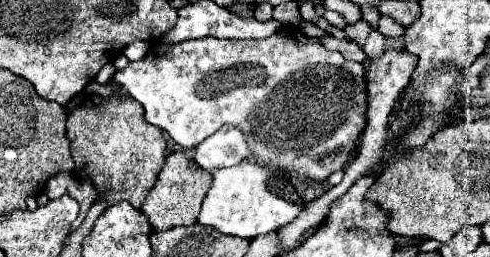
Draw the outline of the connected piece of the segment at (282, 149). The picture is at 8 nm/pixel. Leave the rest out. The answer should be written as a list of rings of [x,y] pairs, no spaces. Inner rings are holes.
[[[282,29],[280,33],[256,41],[204,37],[168,47],[156,43],[148,49],[144,59],[116,72],[112,62],[106,64],[86,91],[102,97],[118,93],[120,97],[136,99],[146,111],[146,121],[166,131],[183,149],[196,147],[224,123],[240,127],[246,133],[252,149],[250,159],[238,167],[214,171],[212,187],[198,215],[198,223],[244,239],[276,231],[301,212],[296,210],[295,203],[274,195],[266,179],[276,179],[276,173],[290,173],[298,179],[326,181],[330,173],[344,169],[358,155],[358,137],[366,127],[366,79],[362,63],[348,63],[338,51],[324,49],[320,43],[310,41],[294,29]]]

